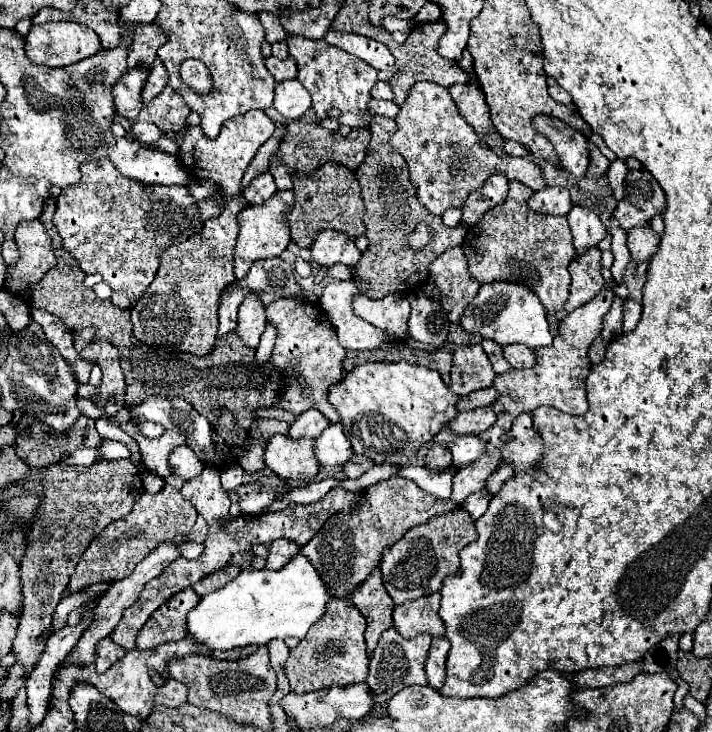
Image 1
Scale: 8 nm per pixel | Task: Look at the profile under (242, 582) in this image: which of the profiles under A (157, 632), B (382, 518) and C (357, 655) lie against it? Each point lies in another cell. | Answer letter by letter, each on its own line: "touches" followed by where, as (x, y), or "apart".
A: touches (189, 612)
B: touches (319, 573)
C: touches (318, 619)

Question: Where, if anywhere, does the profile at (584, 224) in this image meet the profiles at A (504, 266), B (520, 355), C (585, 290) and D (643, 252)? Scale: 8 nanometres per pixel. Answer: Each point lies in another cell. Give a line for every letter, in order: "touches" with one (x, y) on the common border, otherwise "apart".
A: touches (571, 235)
B: apart
C: touches (586, 249)
D: apart

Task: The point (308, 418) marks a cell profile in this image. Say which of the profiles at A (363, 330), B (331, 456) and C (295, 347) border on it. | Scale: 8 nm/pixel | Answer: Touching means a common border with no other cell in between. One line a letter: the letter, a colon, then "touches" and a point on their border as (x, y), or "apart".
A: apart
B: touches (321, 432)
C: touches (316, 410)

